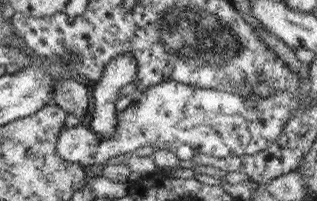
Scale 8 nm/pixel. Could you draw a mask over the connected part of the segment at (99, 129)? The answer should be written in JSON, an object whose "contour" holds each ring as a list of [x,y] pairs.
{"contour":[[[117,55],[103,67],[101,79],[93,85],[93,112],[90,113],[86,124],[93,133],[103,139],[109,139],[117,125],[115,100],[127,90],[135,72],[137,65],[131,55]]]}

